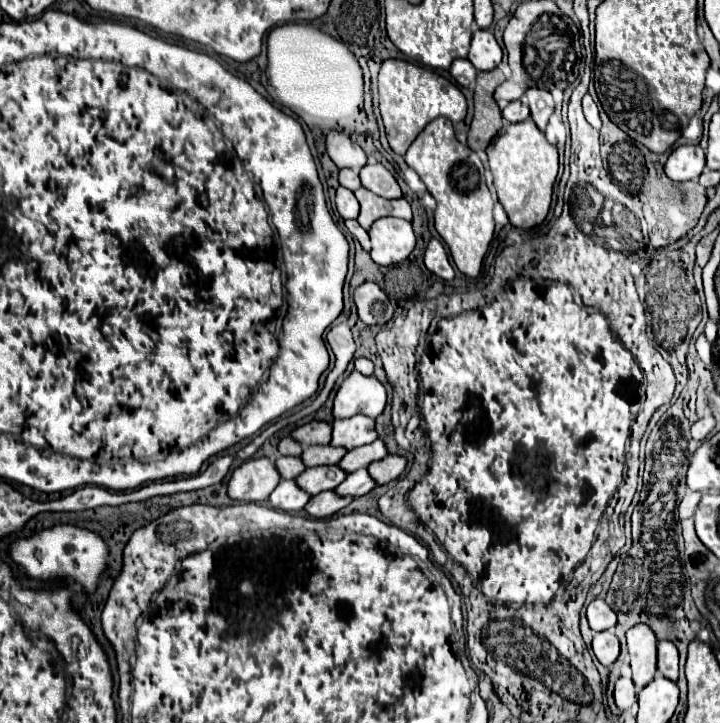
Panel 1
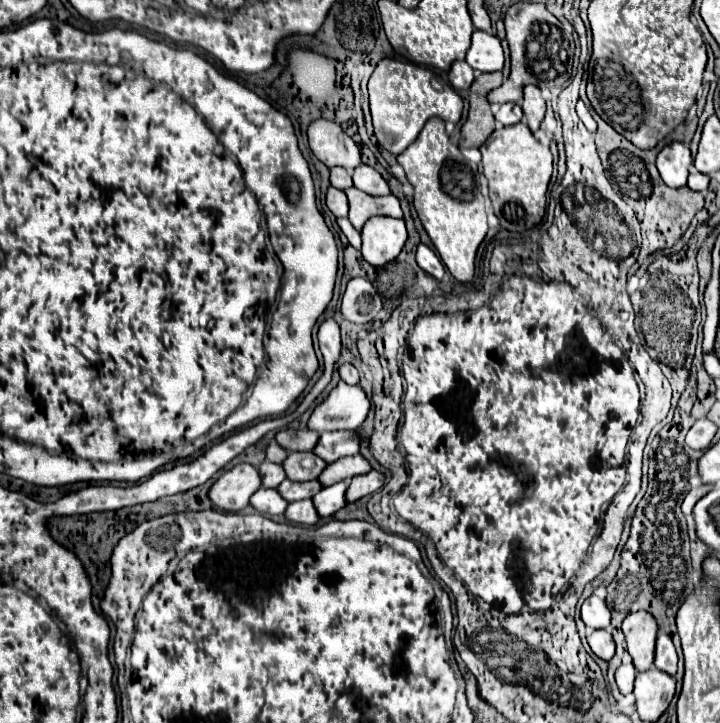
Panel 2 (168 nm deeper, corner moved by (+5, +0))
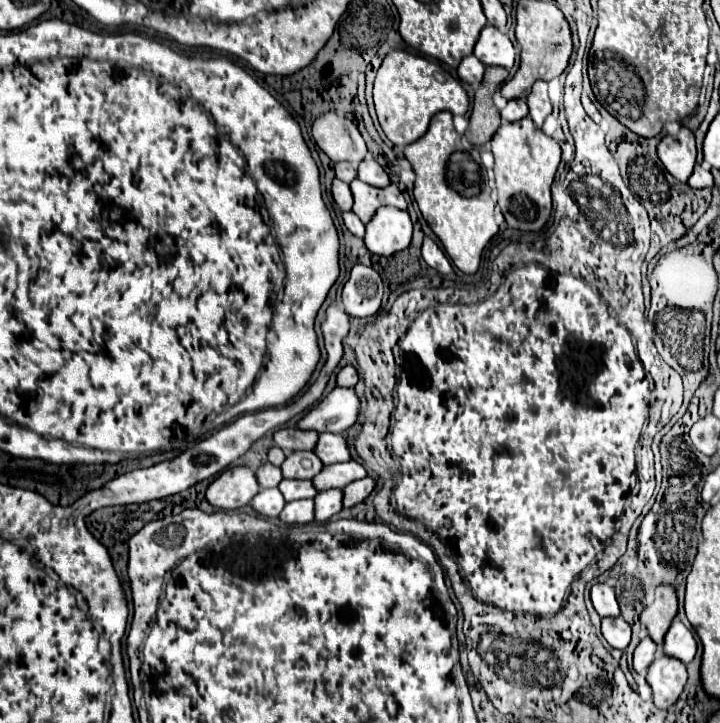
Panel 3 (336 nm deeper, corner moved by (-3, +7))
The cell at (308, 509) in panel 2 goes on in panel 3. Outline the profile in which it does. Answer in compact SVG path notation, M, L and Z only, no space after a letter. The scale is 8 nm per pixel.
M298 499L286 503L282 513L278 515L282 523L296 525L296 523L312 523L314 521L314 501L312 499Z

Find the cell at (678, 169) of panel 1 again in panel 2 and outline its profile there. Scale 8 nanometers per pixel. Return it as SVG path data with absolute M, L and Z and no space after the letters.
M672 142L668 146L662 148L662 152L656 158L656 166L658 172L662 176L662 180L670 186L670 188L680 188L686 186L688 180L688 168L692 166L692 154L690 148L684 146L682 142Z

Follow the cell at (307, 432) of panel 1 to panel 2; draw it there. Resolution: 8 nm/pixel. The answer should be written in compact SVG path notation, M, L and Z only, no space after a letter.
M280 430L276 434L276 440L282 448L286 448L288 452L296 452L296 450L312 450L318 444L320 434L312 432L312 430Z

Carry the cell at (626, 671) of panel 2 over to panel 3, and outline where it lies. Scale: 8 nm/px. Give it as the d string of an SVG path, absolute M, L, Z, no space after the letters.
M648 635L642 637L642 641L638 643L638 647L634 651L634 669L638 673L644 673L650 667L650 663L654 661L656 649L658 649L658 645Z

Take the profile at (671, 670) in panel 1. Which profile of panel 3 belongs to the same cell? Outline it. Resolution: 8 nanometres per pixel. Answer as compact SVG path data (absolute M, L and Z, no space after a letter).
M676 617L664 637L662 649L666 655L676 657L684 663L690 663L696 655L696 639L692 635L692 631Z

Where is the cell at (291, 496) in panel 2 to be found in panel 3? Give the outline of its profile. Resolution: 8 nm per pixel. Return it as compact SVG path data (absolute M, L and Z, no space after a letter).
M282 479L278 489L286 501L296 501L296 499L306 499L306 497L312 499L316 495L312 481L300 481L300 479Z

